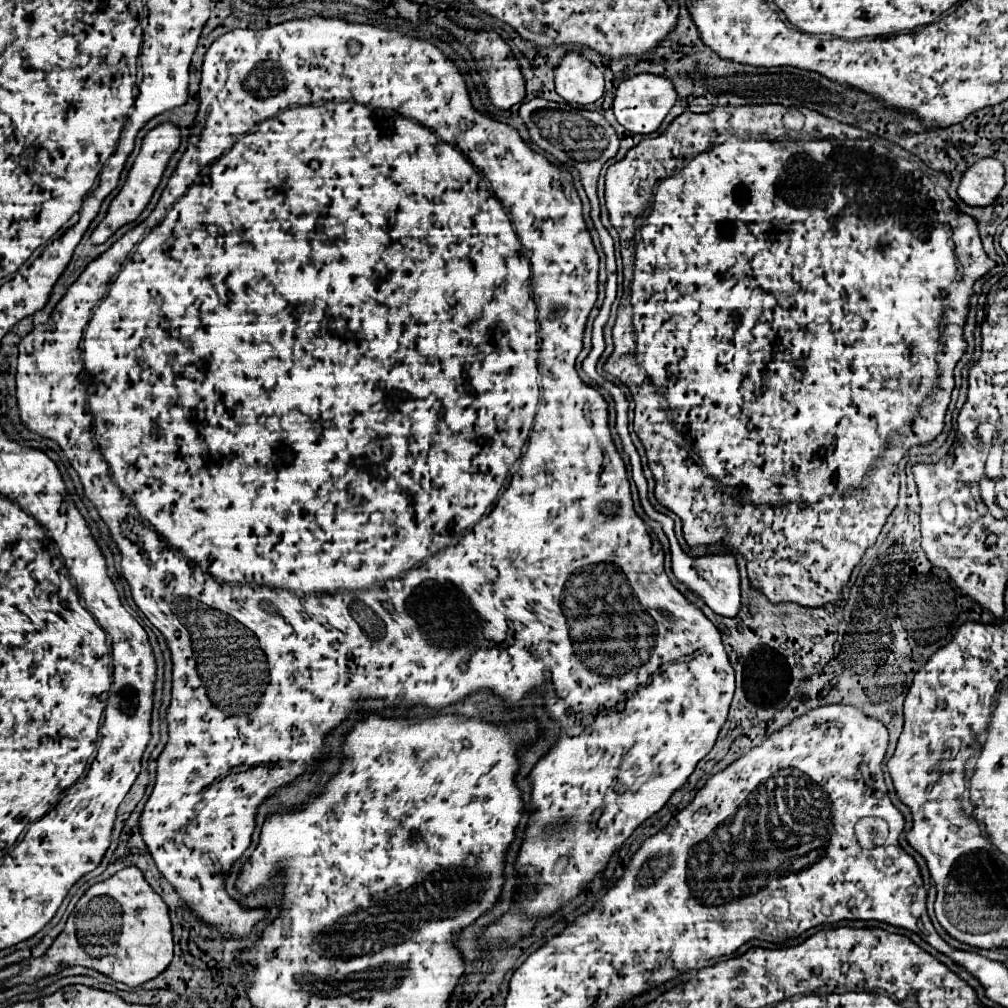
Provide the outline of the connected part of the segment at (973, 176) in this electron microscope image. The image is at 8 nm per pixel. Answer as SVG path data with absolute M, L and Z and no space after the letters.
M987 157L966 170L957 188L957 194L969 206L987 206L993 204L1003 184L1005 180L1001 162L993 157Z

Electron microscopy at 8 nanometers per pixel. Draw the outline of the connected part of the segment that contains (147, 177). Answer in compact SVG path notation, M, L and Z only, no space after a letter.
M169 122L155 126L153 130L149 130L149 132L145 134L143 144L141 144L141 152L139 152L139 156L135 158L135 162L133 162L133 166L131 166L131 170L129 170L129 174L127 174L127 180L125 180L123 188L121 188L119 194L111 200L105 218L99 222L99 226L97 226L97 228L93 230L93 234L91 234L93 244L103 244L117 228L121 228L121 226L133 222L133 220L143 212L143 208L149 204L151 194L155 192L155 188L157 188L157 184L159 184L161 176L163 176L163 170L165 170L165 166L167 166L171 154L179 148L179 142L181 142L181 138L179 138L179 128L175 128L175 124L169 124Z

